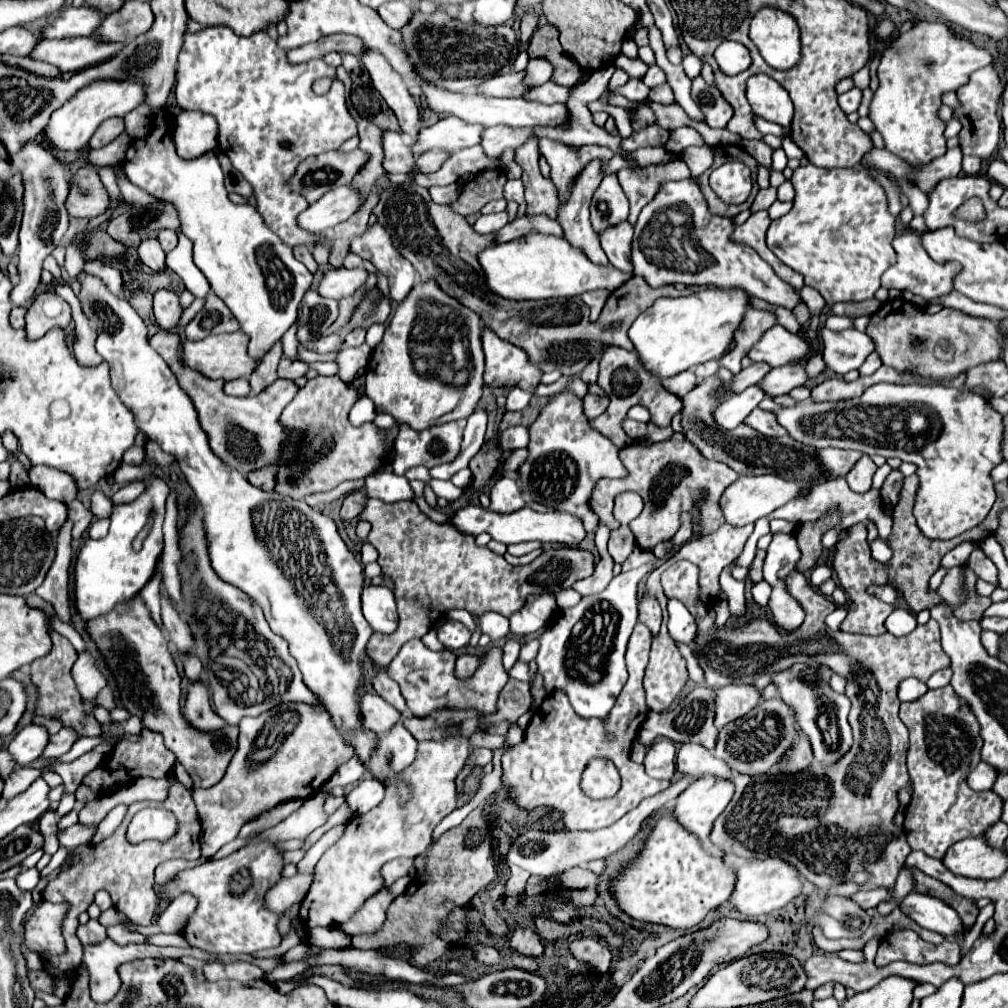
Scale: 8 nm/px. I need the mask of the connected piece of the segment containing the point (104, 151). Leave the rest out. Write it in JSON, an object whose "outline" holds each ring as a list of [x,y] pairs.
{"outline":[[[117,136],[111,144],[99,148],[99,150],[89,150],[85,156],[85,162],[97,164],[97,166],[113,166],[113,164],[121,164],[123,162],[123,150],[129,146],[129,138],[127,136]]]}

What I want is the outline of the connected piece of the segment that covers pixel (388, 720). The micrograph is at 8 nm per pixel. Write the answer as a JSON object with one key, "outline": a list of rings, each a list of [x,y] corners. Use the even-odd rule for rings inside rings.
{"outline":[[[377,694],[361,696],[361,710],[365,726],[377,734],[387,734],[395,724],[401,722],[401,712]]]}

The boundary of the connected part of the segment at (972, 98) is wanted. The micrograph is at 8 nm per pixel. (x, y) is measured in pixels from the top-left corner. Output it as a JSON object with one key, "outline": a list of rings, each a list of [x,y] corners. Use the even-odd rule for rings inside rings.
{"outline":[[[985,66],[977,70],[975,74],[971,74],[969,82],[957,90],[959,108],[953,110],[953,118],[957,118],[963,124],[963,130],[959,132],[959,146],[965,156],[989,159],[997,151],[1001,132],[997,108],[999,108],[1001,96],[1003,96],[1003,82],[993,66]],[[967,112],[969,112],[969,118],[967,118]]]}

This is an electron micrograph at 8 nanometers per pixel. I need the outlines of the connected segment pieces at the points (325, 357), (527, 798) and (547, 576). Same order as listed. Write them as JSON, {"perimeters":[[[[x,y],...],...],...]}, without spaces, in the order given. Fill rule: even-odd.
{"perimeters":[[[[299,344],[299,352],[297,352],[297,360],[299,362],[305,362],[305,364],[311,364],[311,362],[317,361],[334,361],[340,350],[325,354],[320,354],[317,352],[311,352],[307,350],[303,344]]],[[[639,622],[629,638],[625,654],[629,680],[623,686],[613,710],[609,712],[607,722],[575,714],[563,690],[547,694],[539,710],[535,708],[533,718],[525,730],[525,740],[509,752],[505,752],[501,760],[503,786],[511,790],[511,796],[521,808],[533,810],[537,806],[549,806],[553,810],[563,812],[563,822],[569,830],[599,830],[603,826],[611,826],[613,822],[617,822],[621,816],[639,806],[641,800],[655,796],[669,786],[667,780],[655,780],[647,776],[645,766],[629,758],[637,732],[649,714],[649,706],[645,702],[643,672],[649,662],[651,638],[651,630]],[[607,734],[611,734],[613,738],[607,740]],[[593,758],[609,758],[617,766],[621,776],[621,788],[615,796],[605,800],[593,800],[583,794],[579,786],[581,776]]],[[[371,498],[359,520],[371,524],[371,538],[367,540],[379,552],[377,564],[383,574],[395,582],[399,628],[391,636],[373,634],[367,644],[367,654],[383,668],[389,666],[405,642],[421,638],[449,608],[465,608],[479,616],[489,610],[509,616],[513,610],[523,608],[529,594],[557,594],[567,590],[577,580],[587,578],[595,566],[595,556],[579,548],[553,548],[527,566],[511,566],[489,548],[475,546],[471,536],[459,534],[451,524],[433,522],[411,500],[385,504]]]]}

